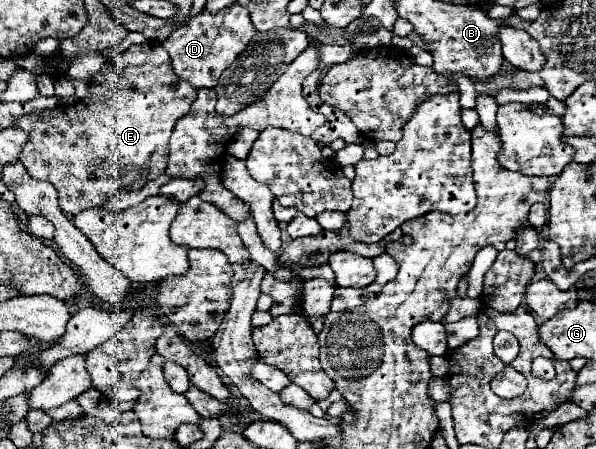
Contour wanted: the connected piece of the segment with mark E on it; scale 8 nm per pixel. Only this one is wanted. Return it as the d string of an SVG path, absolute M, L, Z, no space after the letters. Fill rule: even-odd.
M148 40L144 44L132 45L122 54L108 58L100 72L90 78L90 94L84 100L72 106L36 110L16 120L16 128L30 134L30 140L22 148L20 162L34 178L48 180L56 186L60 208L68 216L102 206L116 194L140 190L146 182L156 180L166 170L170 134L176 120L190 110L194 98L196 90L172 72L170 56L160 42Z

